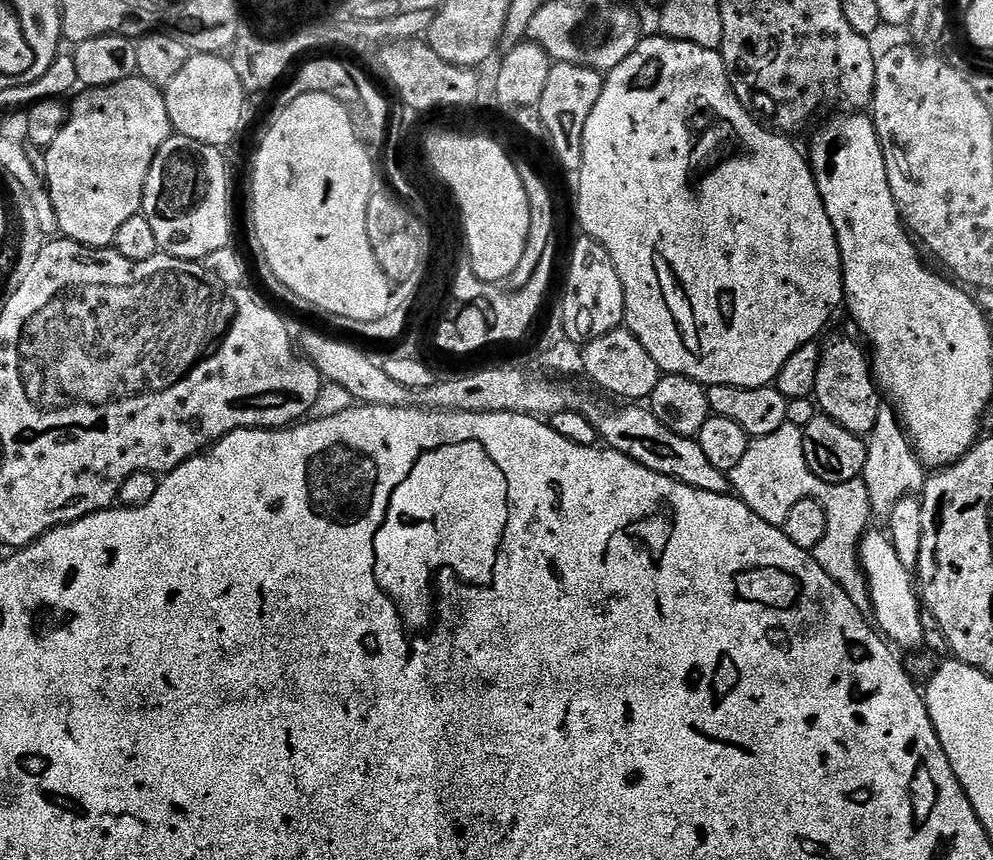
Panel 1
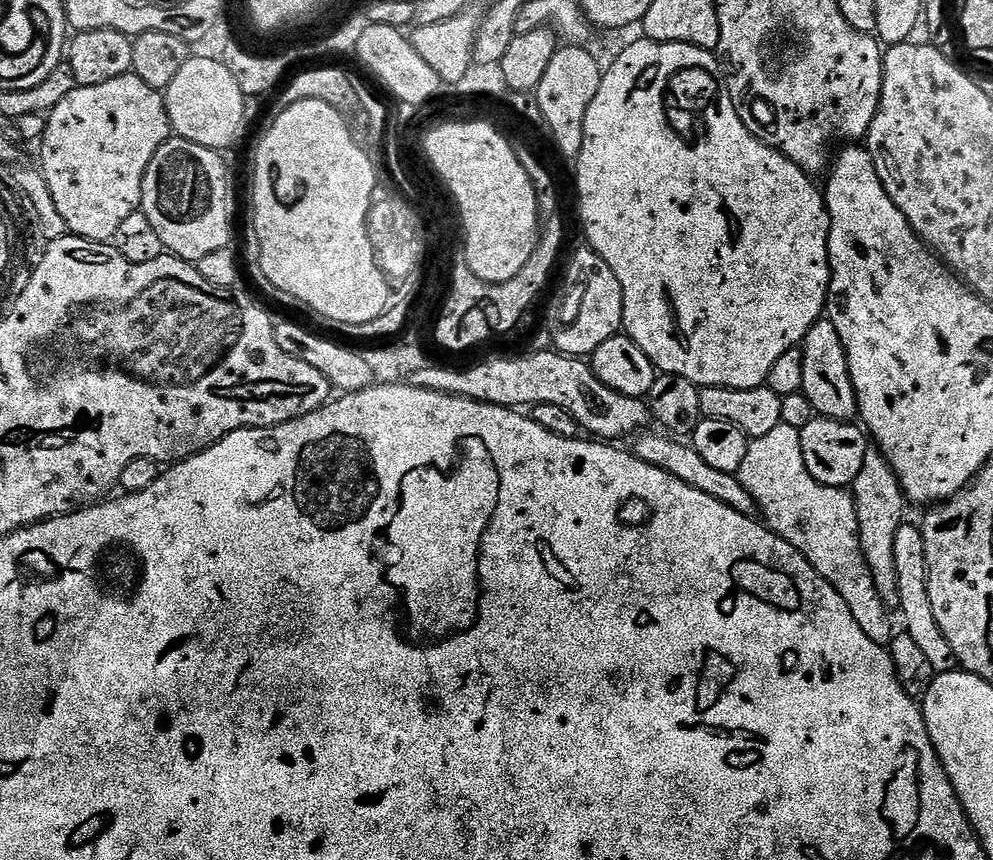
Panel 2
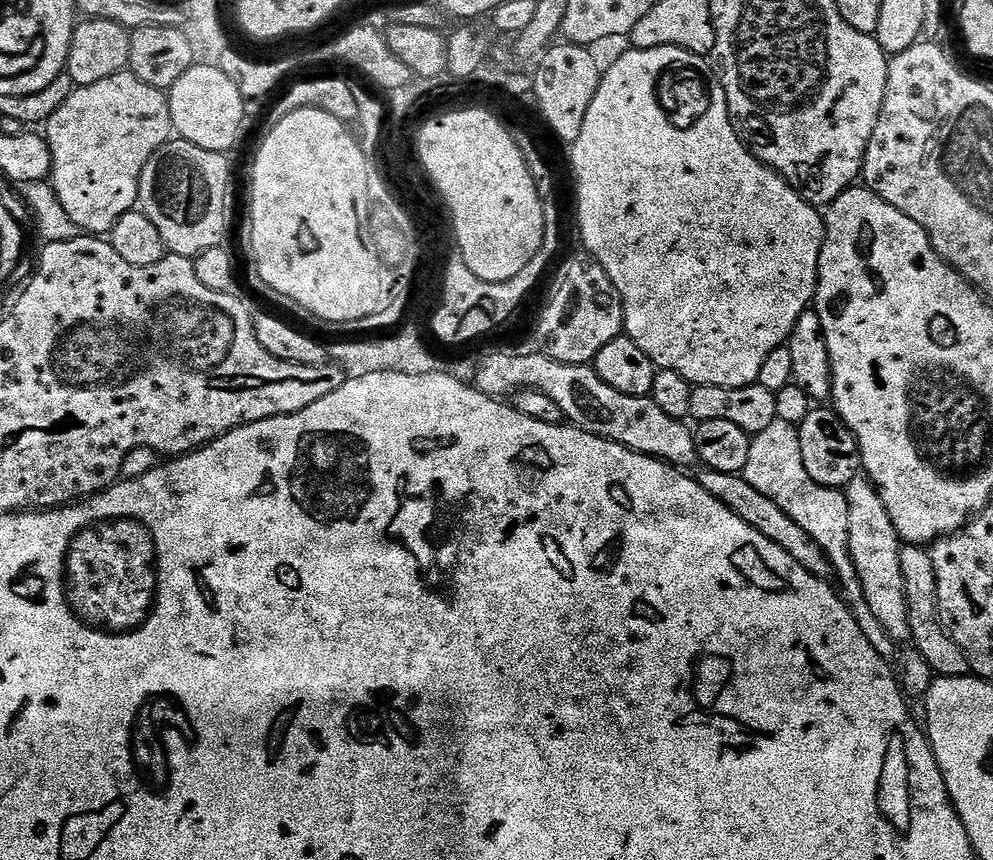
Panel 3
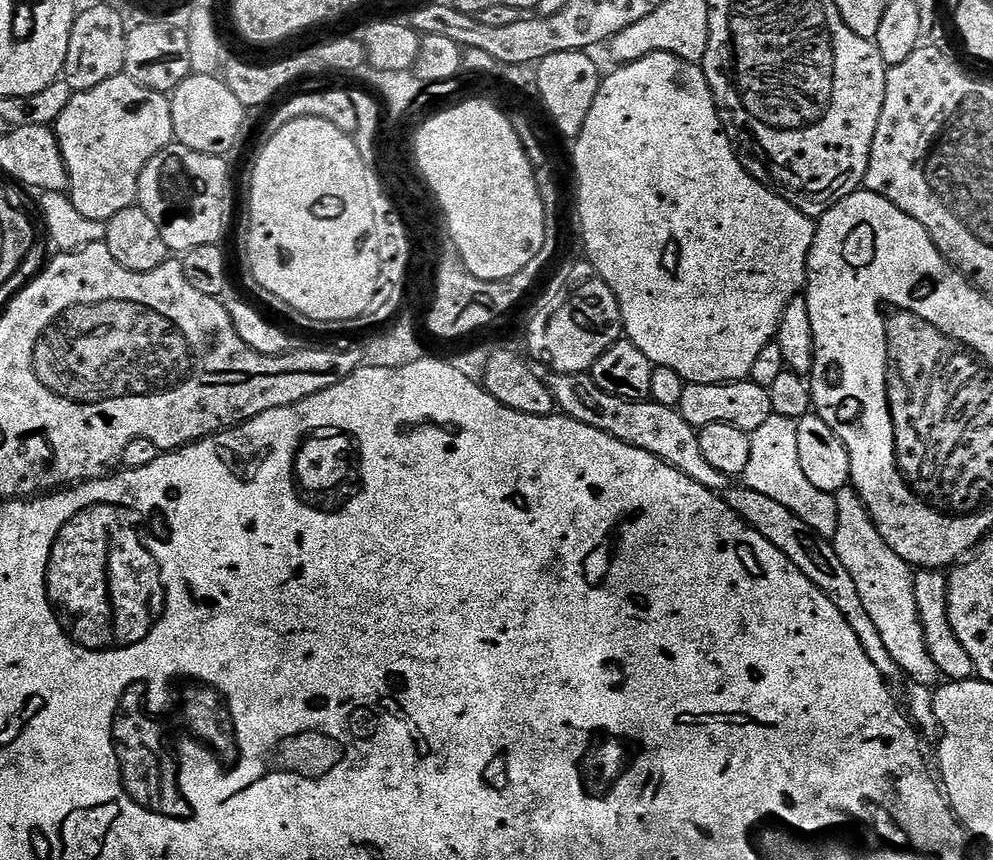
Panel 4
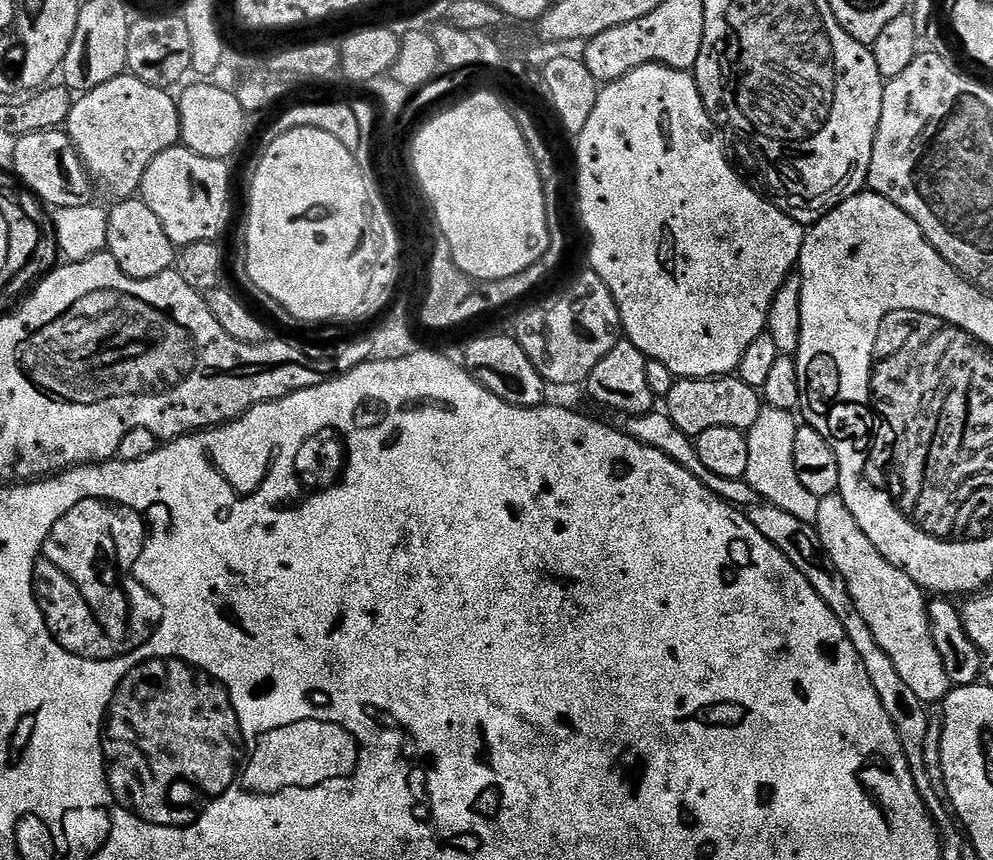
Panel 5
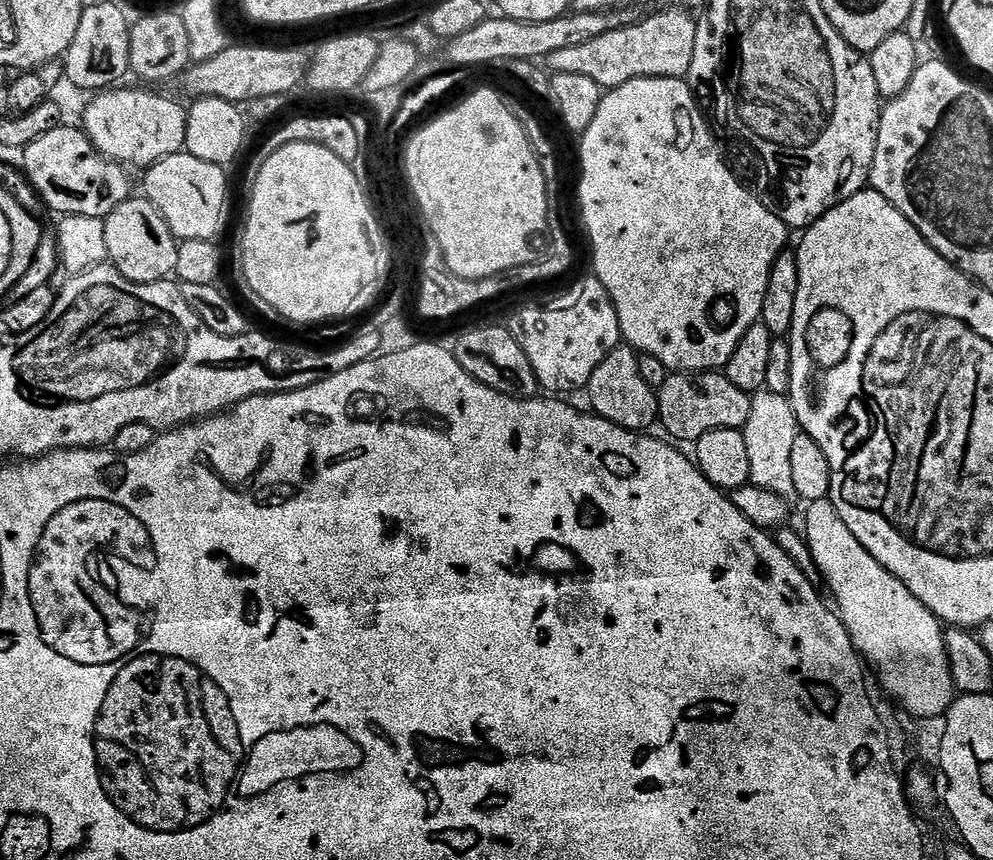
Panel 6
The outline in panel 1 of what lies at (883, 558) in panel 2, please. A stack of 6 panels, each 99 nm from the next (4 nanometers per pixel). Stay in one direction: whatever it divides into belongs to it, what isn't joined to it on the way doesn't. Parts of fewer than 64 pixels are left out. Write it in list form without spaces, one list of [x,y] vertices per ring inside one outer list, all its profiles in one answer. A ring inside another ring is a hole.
[[[882,406],[878,410],[878,422],[874,422],[874,430],[866,437],[866,466],[863,482],[870,494],[873,513],[877,517],[887,517],[902,498],[923,493],[926,469],[920,457],[916,455],[912,441],[908,439],[907,431],[902,427],[902,421],[896,414],[895,407]]]

